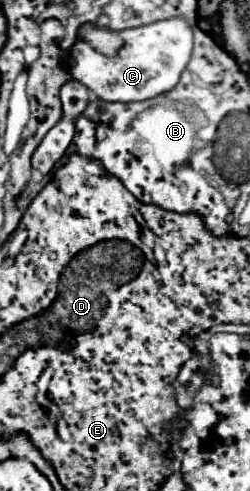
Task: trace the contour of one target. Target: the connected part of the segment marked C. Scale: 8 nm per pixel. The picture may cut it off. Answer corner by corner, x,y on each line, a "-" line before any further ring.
177,17
115,33
123,37
125,45
113,57
101,55
99,49
93,49
87,41
81,41
78,35
67,63
71,77
87,85
99,99
121,103
157,97
179,83
179,75
187,67
193,49
193,29
185,19

